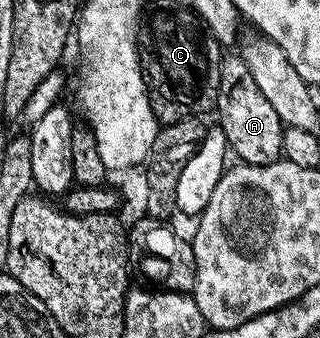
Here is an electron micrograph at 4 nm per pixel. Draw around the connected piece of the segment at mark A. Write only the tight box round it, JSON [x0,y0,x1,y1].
[216,54,285,167]

